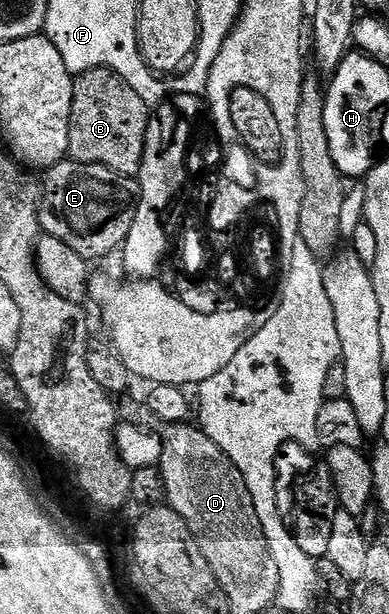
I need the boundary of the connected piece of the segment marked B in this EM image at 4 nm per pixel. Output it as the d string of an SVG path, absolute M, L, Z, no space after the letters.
M103 68L98 70L83 70L81 74L75 75L74 78L74 100L72 101L72 107L70 108L70 140L68 141L68 158L74 162L85 162L86 164L98 164L99 166L105 166L106 168L110 168L114 172L118 172L125 176L139 175L149 117L149 103L144 102L142 100L142 96L138 96L138 92L134 92L134 88L130 88L130 84L123 82L113 70L106 70Z

